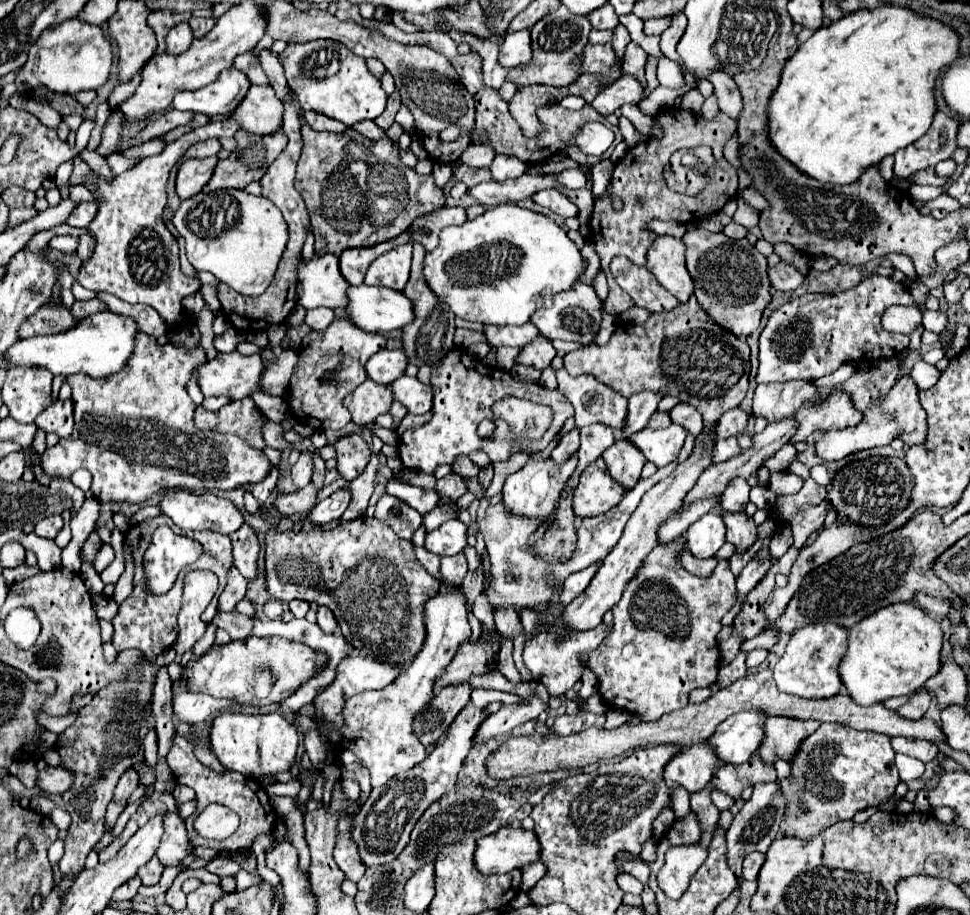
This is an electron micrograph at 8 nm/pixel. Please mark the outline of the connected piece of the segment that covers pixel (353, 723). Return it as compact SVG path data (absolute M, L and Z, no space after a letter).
M461 588L437 592L431 596L431 600L425 604L423 620L427 624L427 638L423 640L423 648L411 666L387 688L355 694L343 708L343 728L339 732L341 742L337 748L351 748L351 752L363 760L363 764L369 768L373 788L385 784L399 772L405 772L427 758L429 750L417 740L413 732L413 720L417 712L421 712L431 702L431 696L435 696L435 680L439 680L443 668L447 668L447 664L453 660L459 646L471 638L467 596Z

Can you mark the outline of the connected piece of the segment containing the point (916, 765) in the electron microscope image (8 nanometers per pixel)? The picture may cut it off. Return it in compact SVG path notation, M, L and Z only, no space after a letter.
M897 754L895 756L895 762L897 762L897 770L899 770L899 776L903 782L909 782L909 780L915 780L923 774L925 766L923 762L911 758L911 756L903 756L903 754Z

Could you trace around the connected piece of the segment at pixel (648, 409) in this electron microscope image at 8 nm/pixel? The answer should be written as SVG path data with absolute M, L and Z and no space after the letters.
M639 392L635 396L629 398L629 414L627 414L627 428L623 430L623 436L635 434L639 430L643 430L649 422L649 418L653 416L653 412L657 410L657 404L663 396L655 394L655 392Z

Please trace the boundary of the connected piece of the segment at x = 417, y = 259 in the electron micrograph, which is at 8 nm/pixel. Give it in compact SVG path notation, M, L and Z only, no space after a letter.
M413 244L413 264L411 264L411 276L409 282L403 288L403 294L411 300L413 308L415 308L415 318L413 324L407 324L407 328L401 328L403 336L403 350L407 354L407 362L415 364L415 366L423 366L423 364L435 364L441 356L445 356L447 350L451 350L453 346L453 332L455 332L455 314L451 312L451 308L447 308L445 302L441 302L425 284L425 278L421 274L423 270L423 258L425 258L425 250L421 244Z

